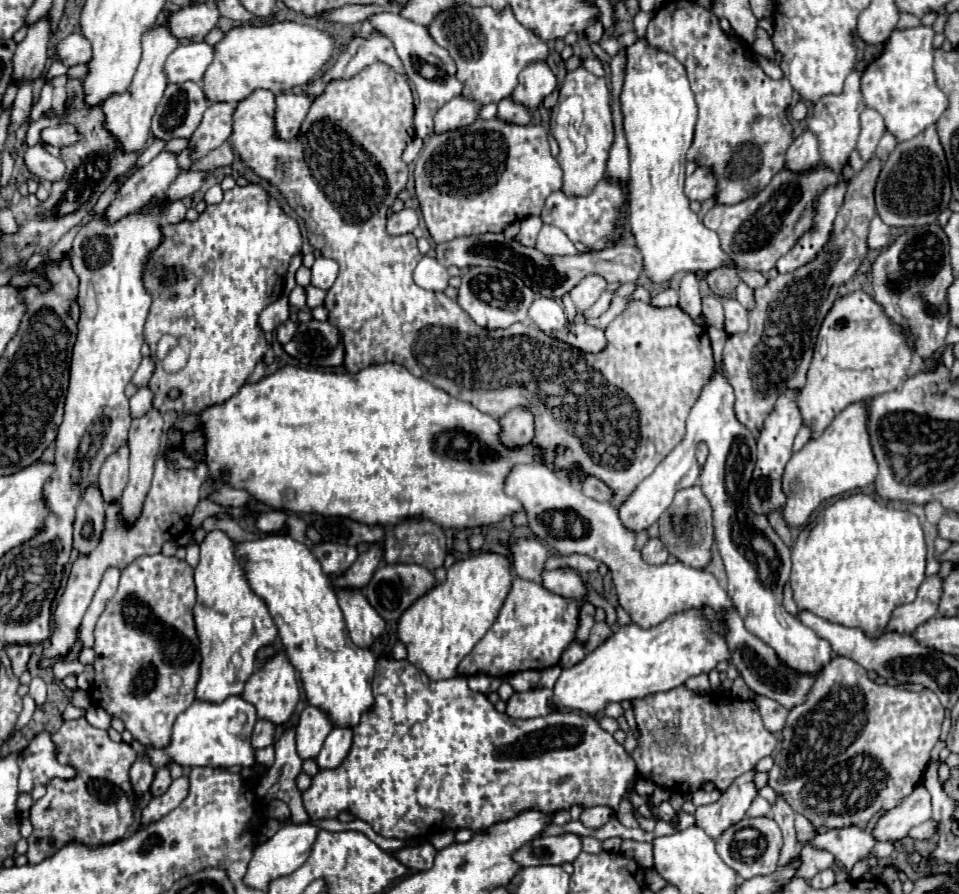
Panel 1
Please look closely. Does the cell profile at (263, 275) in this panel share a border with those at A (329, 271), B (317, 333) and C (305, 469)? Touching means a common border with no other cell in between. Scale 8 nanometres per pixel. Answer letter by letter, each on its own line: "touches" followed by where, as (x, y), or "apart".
A: apart
B: apart
C: touches (225, 400)

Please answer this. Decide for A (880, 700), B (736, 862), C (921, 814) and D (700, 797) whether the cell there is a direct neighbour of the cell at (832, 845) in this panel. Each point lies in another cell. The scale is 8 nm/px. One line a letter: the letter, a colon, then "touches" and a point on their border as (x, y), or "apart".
A: touches (841, 827)
B: apart
C: touches (874, 836)
D: apart

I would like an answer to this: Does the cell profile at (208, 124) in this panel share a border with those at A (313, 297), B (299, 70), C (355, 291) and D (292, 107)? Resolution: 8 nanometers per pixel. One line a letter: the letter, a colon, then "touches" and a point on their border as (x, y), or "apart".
A: apart
B: touches (223, 101)
C: touches (232, 122)
D: apart

